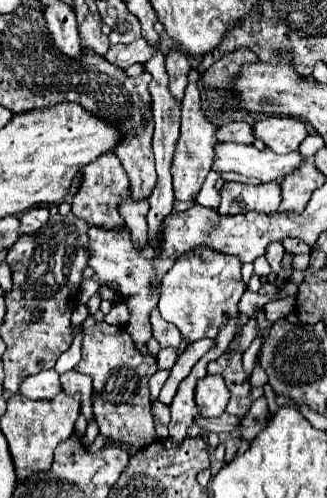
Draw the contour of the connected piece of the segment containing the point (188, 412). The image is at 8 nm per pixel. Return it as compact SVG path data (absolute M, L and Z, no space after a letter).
M204 355L192 369L192 373L180 383L178 393L170 405L170 413L172 413L172 421L170 421L170 437L180 443L184 441L184 437L188 435L188 427L192 425L194 417L198 415L196 411L196 401L194 401L194 387L196 381L202 379L206 375L206 365L208 365L208 357Z

